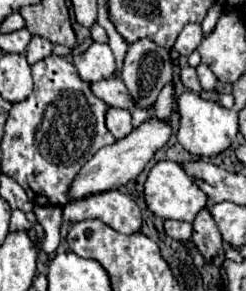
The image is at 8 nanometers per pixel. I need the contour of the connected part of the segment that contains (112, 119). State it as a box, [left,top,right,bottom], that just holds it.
[105,107,133,139]

